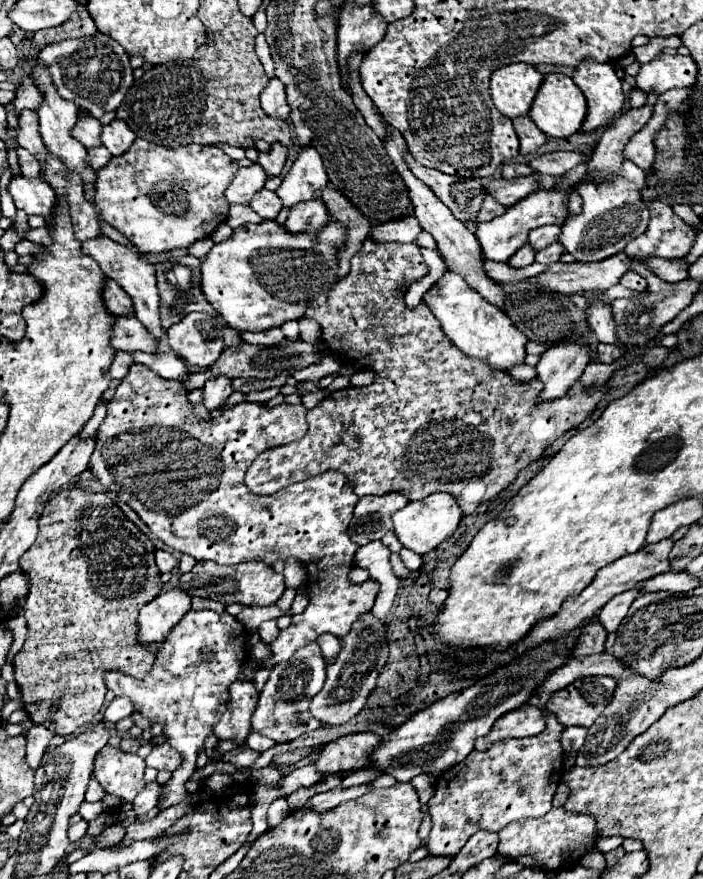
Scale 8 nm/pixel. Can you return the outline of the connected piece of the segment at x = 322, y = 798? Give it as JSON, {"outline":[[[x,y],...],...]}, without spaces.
{"outline":[[[363,784],[363,786],[351,786],[351,788],[335,788],[331,792],[321,792],[321,794],[315,794],[313,798],[307,800],[307,804],[303,808],[313,808],[315,812],[325,812],[329,808],[335,808],[339,806],[341,802],[347,802],[347,800],[355,800],[363,794],[367,794],[371,790],[371,786]]]}

